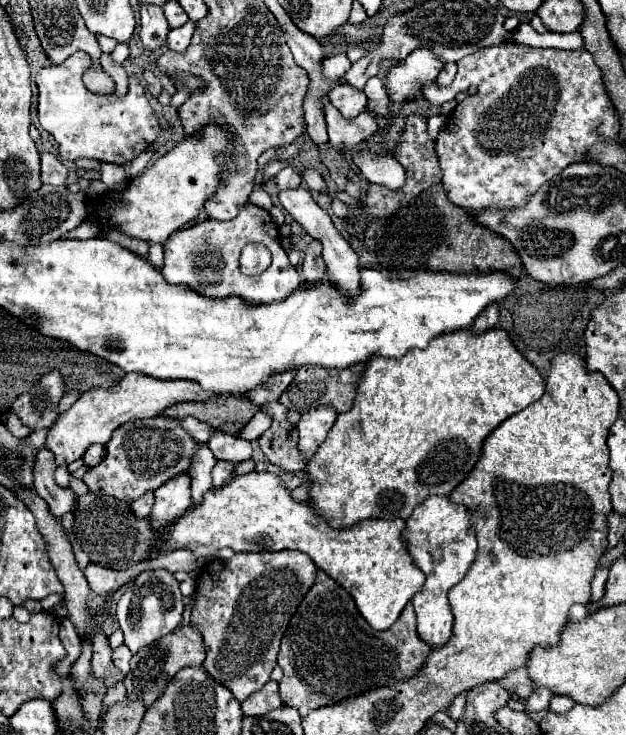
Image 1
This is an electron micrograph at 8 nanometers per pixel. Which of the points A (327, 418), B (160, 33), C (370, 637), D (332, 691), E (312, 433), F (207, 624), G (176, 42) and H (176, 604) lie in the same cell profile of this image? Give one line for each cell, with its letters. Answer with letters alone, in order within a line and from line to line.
A E
B
C D
F
G
H

